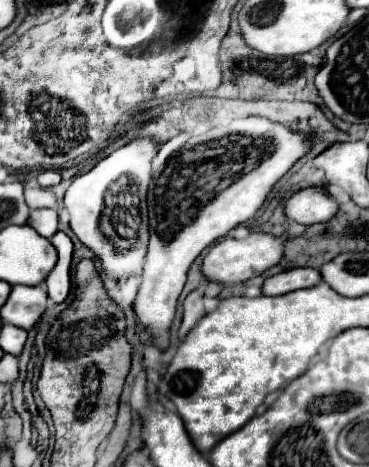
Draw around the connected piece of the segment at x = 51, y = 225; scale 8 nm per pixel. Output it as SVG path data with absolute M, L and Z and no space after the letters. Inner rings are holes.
M51 208L31 210L27 224L31 224L31 228L35 228L41 236L53 238L53 234L57 232L57 212Z

